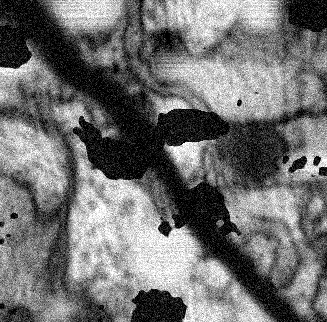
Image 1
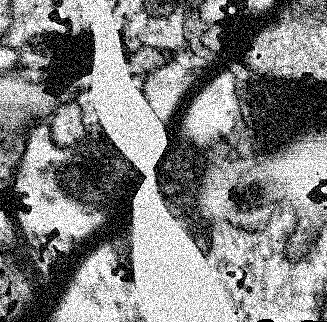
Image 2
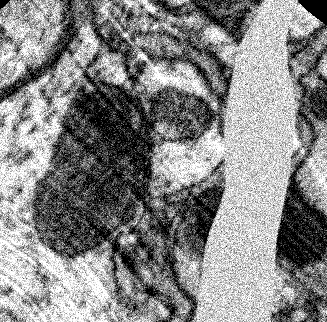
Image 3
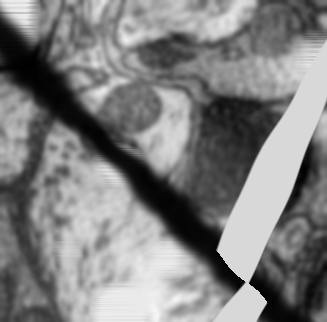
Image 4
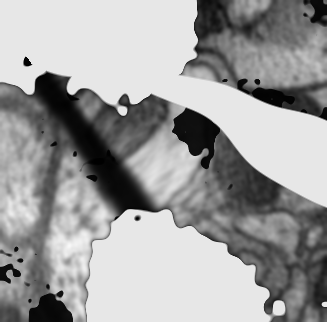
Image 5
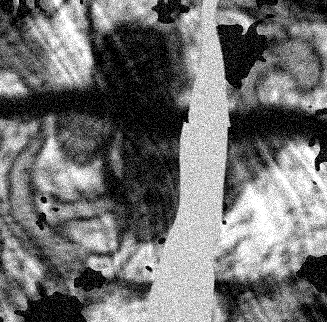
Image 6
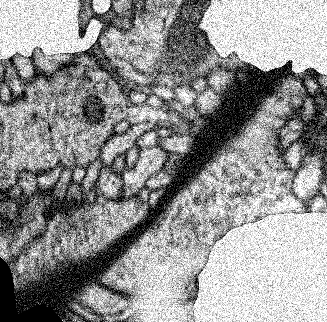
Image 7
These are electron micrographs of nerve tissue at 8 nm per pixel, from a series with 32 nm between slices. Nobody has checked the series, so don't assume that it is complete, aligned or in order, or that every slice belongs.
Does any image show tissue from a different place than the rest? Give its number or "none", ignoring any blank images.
7

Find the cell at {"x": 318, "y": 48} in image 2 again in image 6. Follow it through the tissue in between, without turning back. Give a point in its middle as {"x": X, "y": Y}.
{"x": 57, "y": 59}

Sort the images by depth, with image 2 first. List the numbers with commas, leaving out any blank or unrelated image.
2, 4, 6, 5, 1, 3

